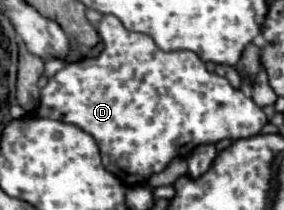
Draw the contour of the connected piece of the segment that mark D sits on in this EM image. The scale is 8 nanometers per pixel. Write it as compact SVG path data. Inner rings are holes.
M104 16L98 24L98 34L104 36L102 42L104 42L104 50L100 52L98 58L88 58L88 60L80 60L80 62L74 62L74 64L66 64L66 68L62 68L56 76L52 76L48 80L48 84L40 90L42 98L40 98L40 108L36 112L36 116L42 116L42 118L54 118L54 120L60 120L60 122L68 122L68 124L74 124L78 126L80 130L84 130L86 134L90 134L98 148L100 148L100 154L102 154L102 164L108 172L112 172L118 180L122 180L126 186L134 186L134 184L140 184L140 182L146 182L146 178L150 178L152 172L162 172L166 168L166 164L176 158L176 156L182 156L186 158L196 146L200 144L210 144L210 142L220 142L224 138L230 138L230 140L236 140L236 138L246 138L246 136L254 136L262 130L262 126L268 122L266 120L266 114L262 112L262 108L258 108L254 104L254 100L250 96L246 96L242 90L234 90L230 86L230 82L214 72L208 72L206 70L206 64L194 54L194 52L188 52L188 50L180 50L180 52L162 52L154 40L146 34L138 34L138 32L130 32L122 26L122 22L116 18L116 16Z

